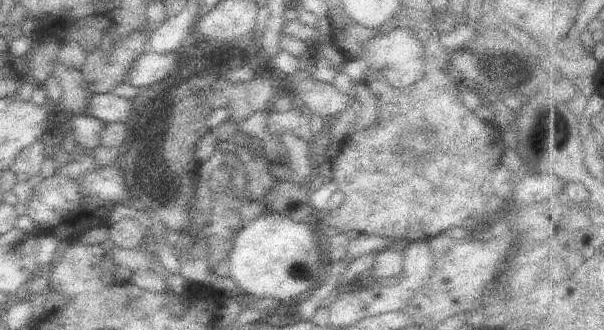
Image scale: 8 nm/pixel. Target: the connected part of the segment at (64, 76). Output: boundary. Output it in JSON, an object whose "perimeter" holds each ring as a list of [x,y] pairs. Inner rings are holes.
{"perimeter":[[[61,59],[54,62],[53,68],[63,91],[61,107],[71,117],[86,114],[87,103],[93,92],[86,88],[81,71],[68,67]]]}

